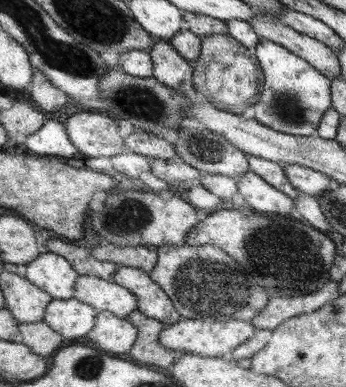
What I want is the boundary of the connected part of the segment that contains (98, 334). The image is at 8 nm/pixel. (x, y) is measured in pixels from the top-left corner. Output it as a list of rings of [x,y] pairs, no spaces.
[[[102,311],[96,315],[94,326],[87,334],[98,348],[114,356],[125,357],[137,337],[136,327],[127,319]]]

